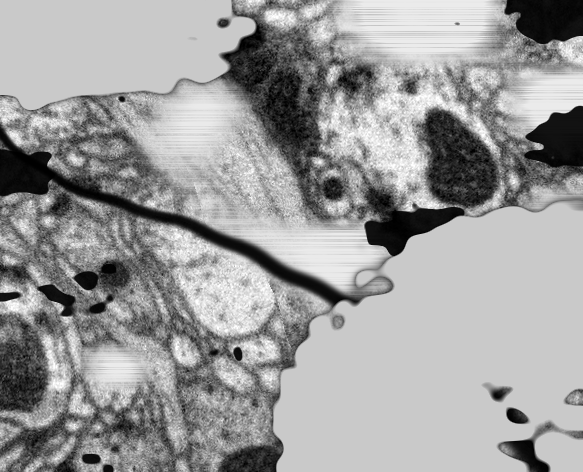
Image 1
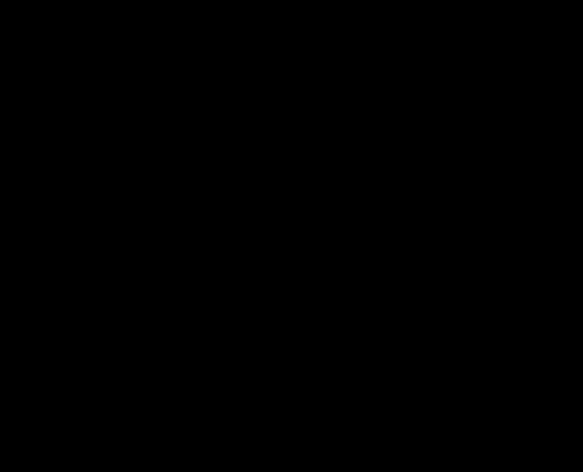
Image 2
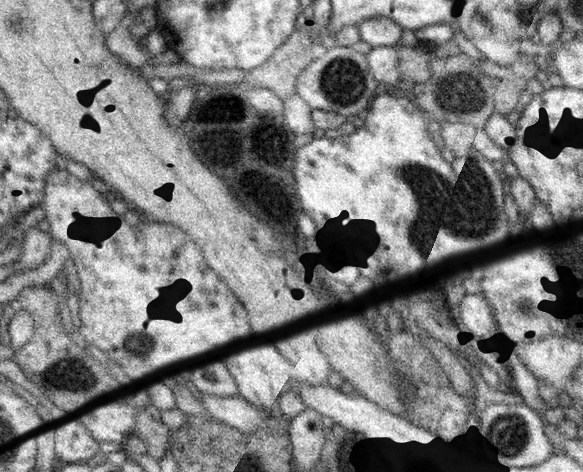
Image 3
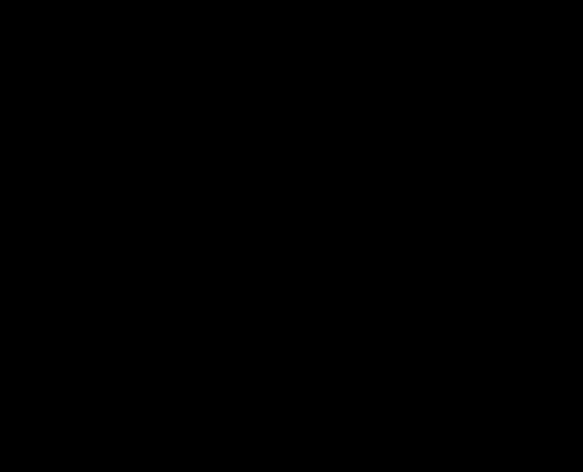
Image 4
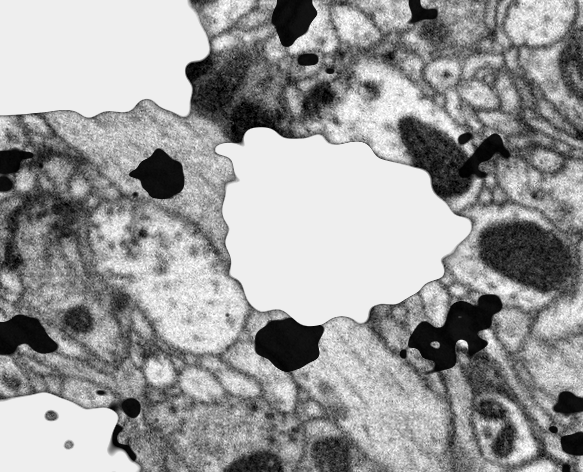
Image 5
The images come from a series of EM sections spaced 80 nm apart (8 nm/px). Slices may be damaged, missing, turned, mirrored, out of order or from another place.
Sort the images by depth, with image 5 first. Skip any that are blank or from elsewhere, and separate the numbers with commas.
5, 1, 3

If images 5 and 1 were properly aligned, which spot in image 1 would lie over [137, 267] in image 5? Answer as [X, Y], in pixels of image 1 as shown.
[183, 235]

